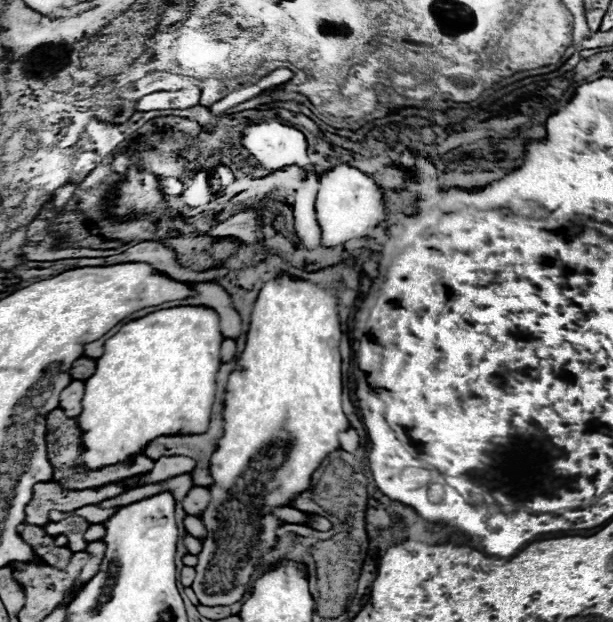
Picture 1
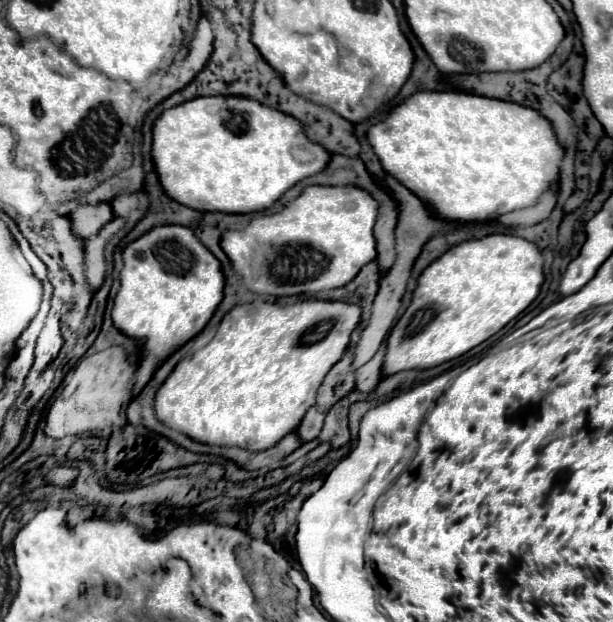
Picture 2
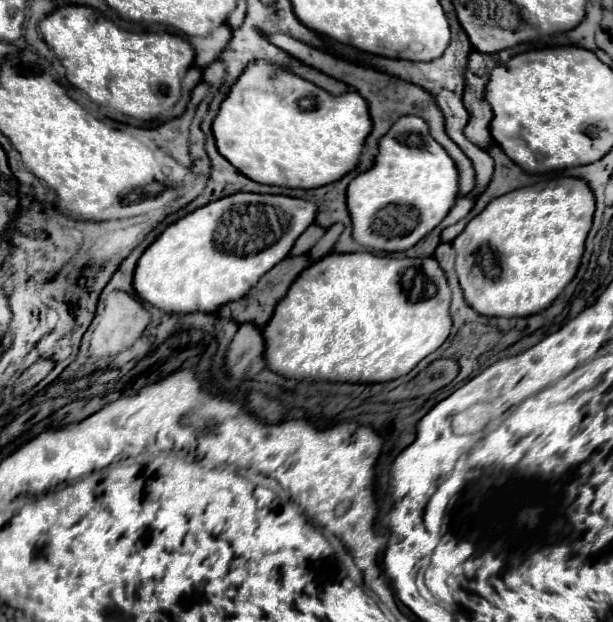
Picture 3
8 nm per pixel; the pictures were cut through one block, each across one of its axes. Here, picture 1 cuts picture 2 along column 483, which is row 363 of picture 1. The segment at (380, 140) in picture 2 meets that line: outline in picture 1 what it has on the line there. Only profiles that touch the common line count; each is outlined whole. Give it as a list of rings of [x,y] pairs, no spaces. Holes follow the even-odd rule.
[[[176,306],[176,308],[164,308],[164,310],[156,310],[150,312],[138,320],[130,320],[128,324],[124,324],[120,328],[120,332],[116,332],[112,338],[108,338],[104,342],[104,354],[96,360],[96,372],[84,382],[86,384],[86,392],[82,398],[82,414],[76,418],[76,422],[80,424],[80,430],[84,432],[82,436],[82,444],[86,446],[86,452],[78,458],[78,464],[86,464],[88,468],[102,468],[108,464],[116,464],[116,462],[128,462],[132,456],[142,454],[144,446],[156,438],[156,436],[174,436],[174,434],[200,434],[208,430],[210,424],[210,410],[212,410],[212,402],[214,402],[214,390],[216,390],[216,372],[222,364],[220,360],[220,346],[222,346],[222,332],[220,332],[220,316],[206,306]]]

